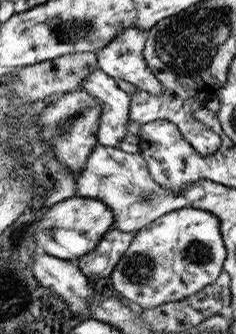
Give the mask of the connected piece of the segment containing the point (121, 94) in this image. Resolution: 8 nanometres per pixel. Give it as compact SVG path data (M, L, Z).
M97 68L87 76L80 89L94 96L102 106L100 132L97 134L98 144L116 146L127 135L129 122L130 94L118 87L117 80L108 73Z

